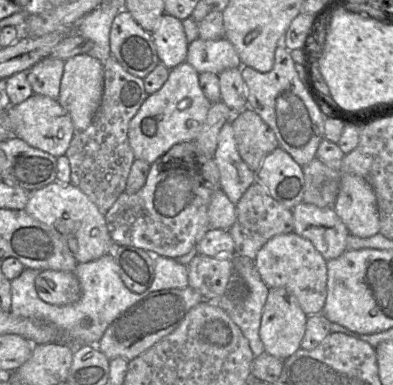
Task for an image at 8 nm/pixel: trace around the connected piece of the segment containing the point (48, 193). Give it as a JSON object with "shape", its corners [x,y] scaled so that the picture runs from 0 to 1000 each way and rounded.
{"shape":[[[140,470],[79,496],[61,545],[84,566],[148,600],[198,683],[247,675],[288,649],[293,634],[275,600],[267,558],[183,475]]]}

